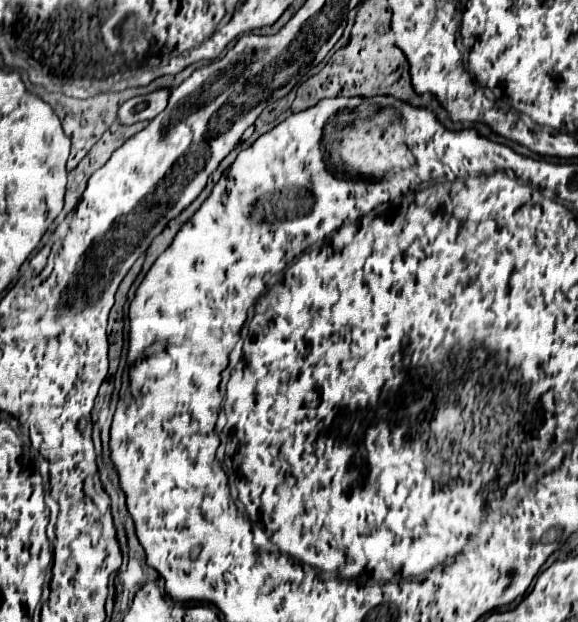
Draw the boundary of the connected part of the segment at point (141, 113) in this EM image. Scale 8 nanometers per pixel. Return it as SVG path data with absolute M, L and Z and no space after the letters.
M157 89L153 93L133 97L121 105L117 119L125 125L131 125L143 119L151 121L155 115L159 115L167 107L169 95L171 95L171 89Z

